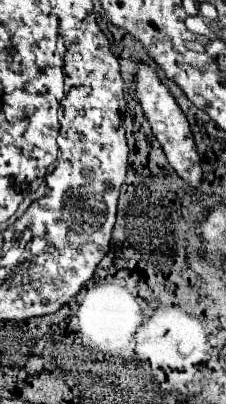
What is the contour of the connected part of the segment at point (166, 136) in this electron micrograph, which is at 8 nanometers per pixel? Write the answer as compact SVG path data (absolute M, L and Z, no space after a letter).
M144 62L138 64L138 74L136 74L136 96L144 108L144 114L152 126L154 136L158 138L158 142L162 144L162 150L170 162L170 166L176 170L176 174L194 190L198 190L200 182L202 182L202 160L198 156L192 132L190 132L190 124L186 120L186 116L182 114L182 110L178 108L176 100L172 98L172 94L168 92L168 88L158 80L154 68L146 66Z

